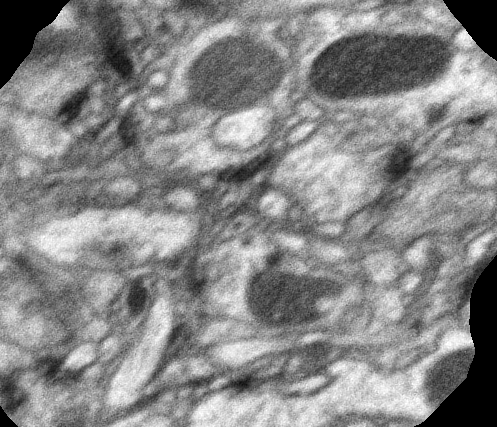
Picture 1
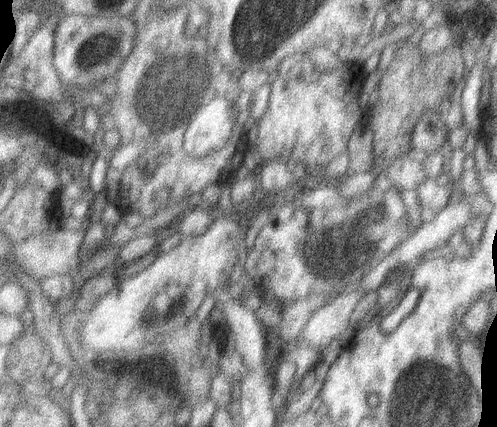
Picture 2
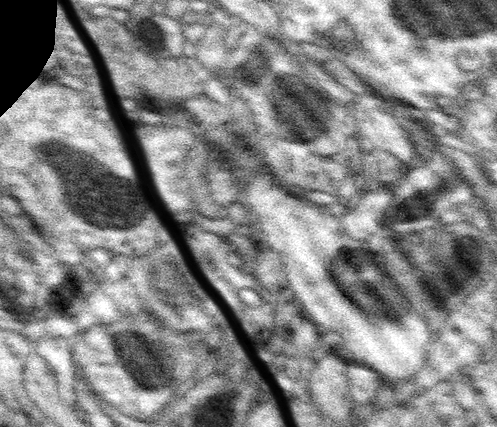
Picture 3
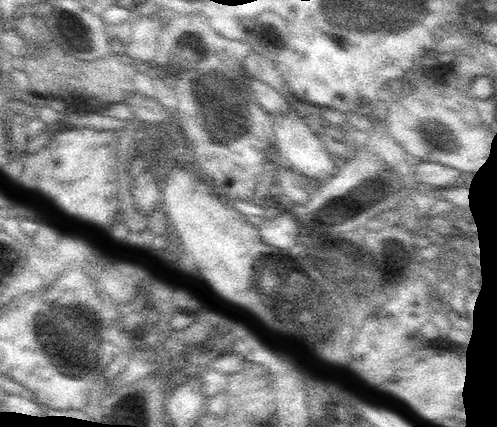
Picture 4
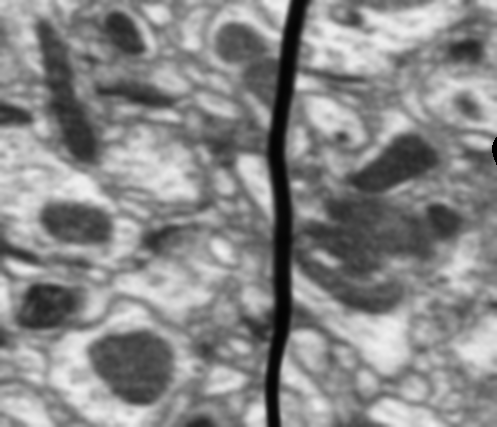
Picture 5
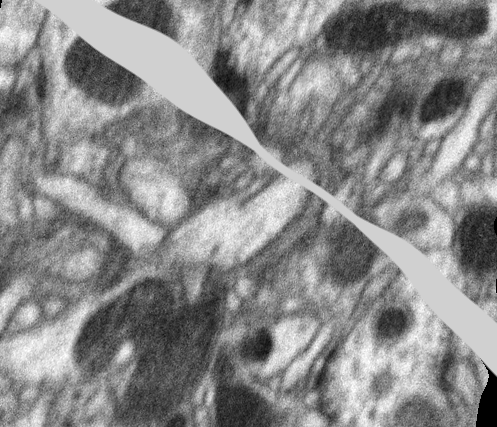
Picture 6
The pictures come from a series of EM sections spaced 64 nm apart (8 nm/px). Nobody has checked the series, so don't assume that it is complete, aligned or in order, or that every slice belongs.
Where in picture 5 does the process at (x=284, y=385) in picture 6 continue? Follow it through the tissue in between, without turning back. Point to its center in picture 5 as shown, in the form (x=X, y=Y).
(x=302, y=83)

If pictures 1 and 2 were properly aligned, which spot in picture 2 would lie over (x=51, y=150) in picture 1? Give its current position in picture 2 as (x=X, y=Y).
(x=63, y=257)

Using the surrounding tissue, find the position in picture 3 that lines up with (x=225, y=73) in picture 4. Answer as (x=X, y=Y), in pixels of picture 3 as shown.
(x=299, y=76)

